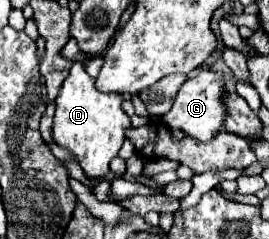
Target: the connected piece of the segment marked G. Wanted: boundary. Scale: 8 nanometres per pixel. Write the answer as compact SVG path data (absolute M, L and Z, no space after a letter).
M199 70L199 74L195 78L189 78L181 86L181 90L175 96L173 108L163 116L163 122L169 128L179 128L189 136L193 136L193 138L197 138L201 142L207 142L223 126L221 94L223 94L223 78L221 78L221 74L217 74L213 70Z

